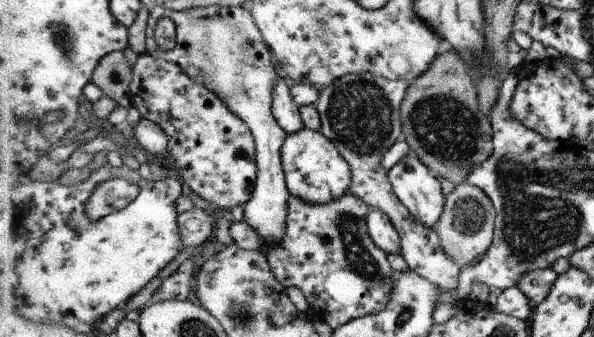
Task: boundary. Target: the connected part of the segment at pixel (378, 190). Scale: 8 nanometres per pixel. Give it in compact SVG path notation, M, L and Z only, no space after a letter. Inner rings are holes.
M362 73L360 79L364 79L364 81L358 81L358 75L356 75L356 81L352 81L352 74L344 75L344 77L337 79L336 83L332 83L330 87L326 87L319 93L316 107L322 123L320 132L334 143L334 147L337 147L337 150L341 152L352 169L353 182L350 183L349 193L365 200L374 209L389 215L390 221L397 228L398 235L401 236L399 254L404 258L409 269L417 273L418 276L428 279L428 282L434 283L440 289L440 292L456 292L456 288L459 286L458 277L461 275L461 268L458 263L454 263L454 259L450 259L446 255L437 232L424 227L418 219L414 219L409 208L397 198L392 181L389 179L389 171L382 167L382 155L394 145L394 141L402 133L400 131L401 119L398 119L398 107L401 107L402 102L405 101L406 85L408 83L406 81L370 81L370 79L374 79L372 73Z

